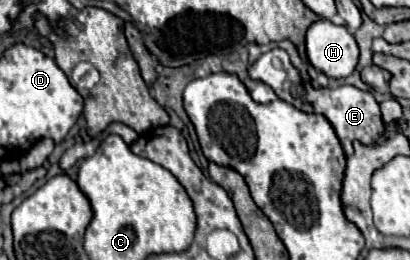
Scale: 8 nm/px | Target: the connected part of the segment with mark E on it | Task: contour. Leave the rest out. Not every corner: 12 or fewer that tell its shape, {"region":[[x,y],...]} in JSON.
{"region":[[339,86],[323,96],[347,156],[353,140],[375,142],[387,128],[371,92]]}

